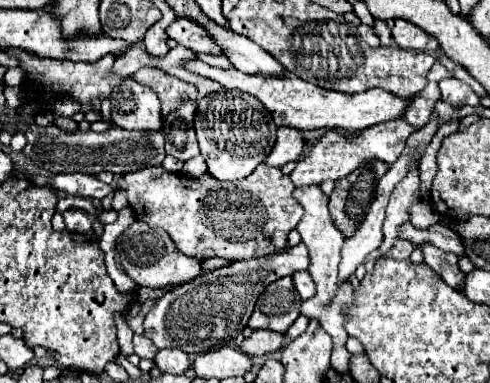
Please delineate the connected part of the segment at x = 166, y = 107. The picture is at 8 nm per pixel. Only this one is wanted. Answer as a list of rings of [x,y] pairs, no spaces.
[[[144,66],[132,78],[138,84],[148,86],[158,94],[158,98],[162,102],[162,114],[164,116],[170,114],[170,110],[174,110],[174,106],[178,106],[178,102],[184,102],[184,100],[196,102],[198,100],[198,90],[194,84],[178,80],[160,68]]]

